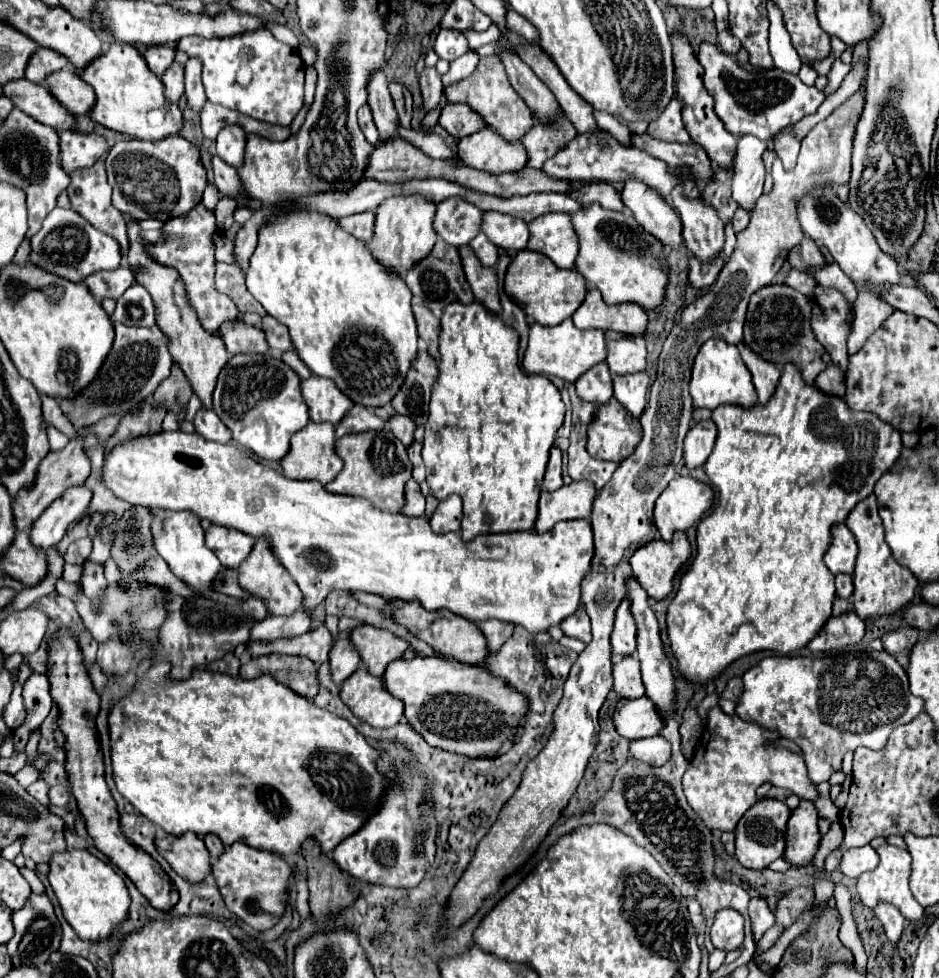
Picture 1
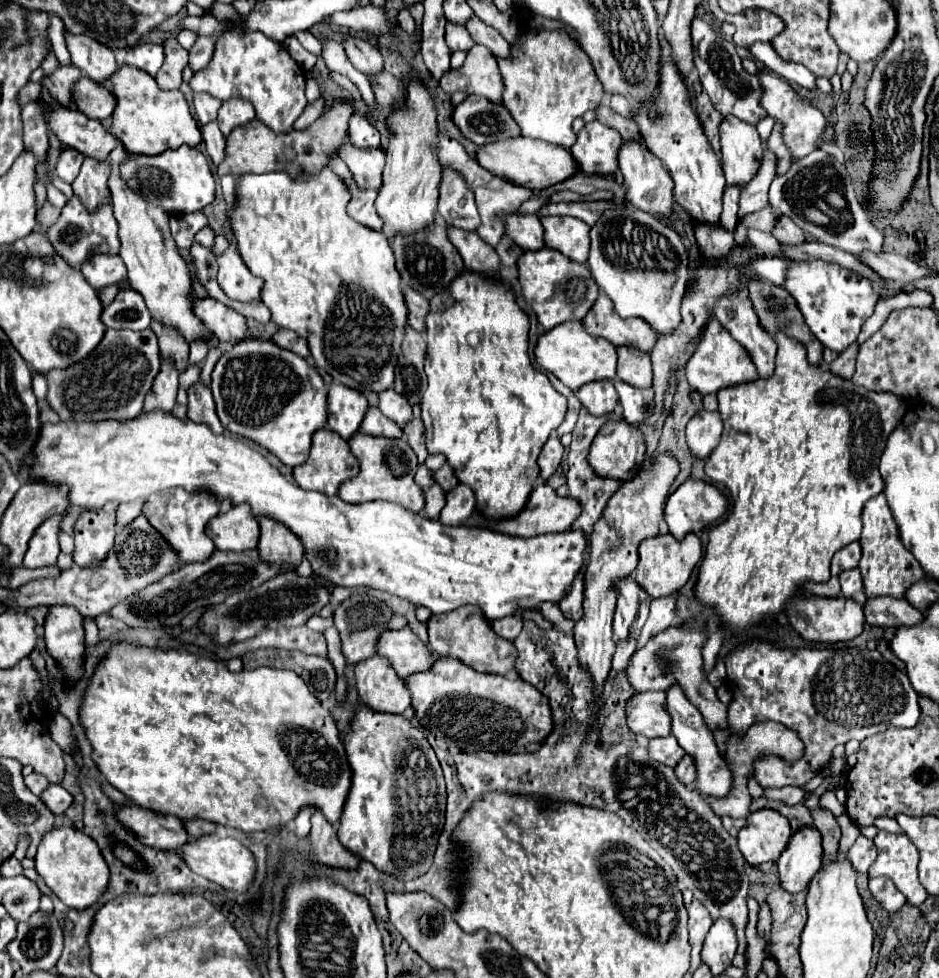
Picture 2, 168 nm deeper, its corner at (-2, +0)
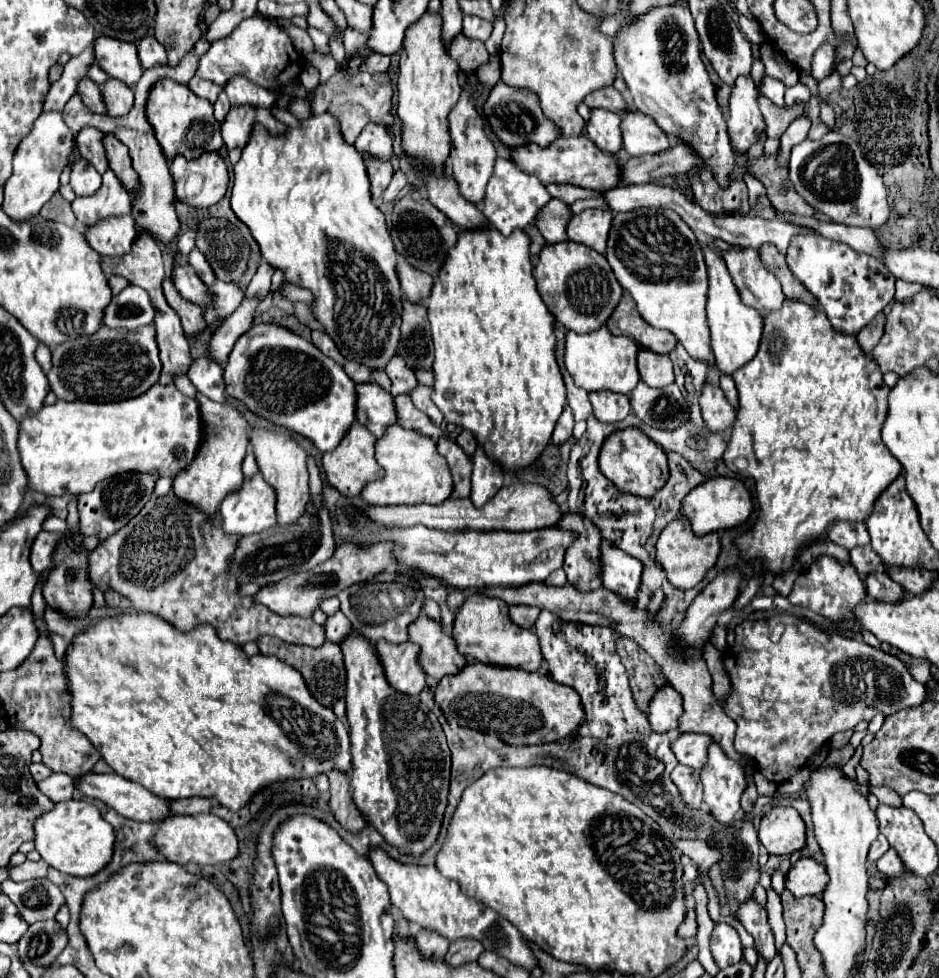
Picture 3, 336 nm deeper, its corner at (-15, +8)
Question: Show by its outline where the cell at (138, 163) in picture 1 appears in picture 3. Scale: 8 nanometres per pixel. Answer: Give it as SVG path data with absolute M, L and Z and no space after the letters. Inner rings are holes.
M203 153L199 159L179 159L171 161L171 175L175 179L175 195L177 199L185 201L191 207L211 207L219 199L223 199L227 187L229 187L229 171L225 161L217 153Z

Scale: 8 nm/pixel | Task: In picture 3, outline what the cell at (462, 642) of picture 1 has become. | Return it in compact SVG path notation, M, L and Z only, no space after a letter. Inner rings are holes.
M471 593L463 607L457 611L453 637L461 655L501 667L519 667L523 671L539 671L543 667L543 655L537 635L531 629L521 629L509 619L509 605L501 599L487 597L483 593Z

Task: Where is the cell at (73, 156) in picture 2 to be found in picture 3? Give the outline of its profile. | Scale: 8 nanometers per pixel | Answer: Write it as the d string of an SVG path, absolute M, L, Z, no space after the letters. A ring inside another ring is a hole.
M79 159L73 165L71 173L71 189L75 191L77 197L89 197L95 195L95 191L101 187L101 175L87 163L87 159Z

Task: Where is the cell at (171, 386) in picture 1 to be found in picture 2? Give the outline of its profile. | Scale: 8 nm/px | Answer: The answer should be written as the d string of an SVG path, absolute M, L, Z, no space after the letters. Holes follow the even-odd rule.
M152 323L152 331L158 335L160 353L164 359L170 359L178 373L186 371L188 367L188 343L178 335L178 331L166 331L160 323Z

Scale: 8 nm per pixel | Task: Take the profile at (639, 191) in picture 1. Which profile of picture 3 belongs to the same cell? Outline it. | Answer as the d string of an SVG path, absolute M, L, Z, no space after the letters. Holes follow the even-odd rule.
M627 109L621 113L621 133L623 149L631 155L659 153L669 147L669 139L667 135L663 135L657 123L637 109Z

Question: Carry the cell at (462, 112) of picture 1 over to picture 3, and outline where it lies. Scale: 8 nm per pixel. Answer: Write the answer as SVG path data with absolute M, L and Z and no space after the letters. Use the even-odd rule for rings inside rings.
M499 81L493 87L483 111L485 111L485 117L487 117L489 125L491 125L491 129L511 149L525 147L525 145L531 145L531 143L535 143L539 147L549 147L553 141L557 141L561 137L559 127L543 115L537 95L533 91L529 91L529 89L525 89L525 87L515 89L511 85Z

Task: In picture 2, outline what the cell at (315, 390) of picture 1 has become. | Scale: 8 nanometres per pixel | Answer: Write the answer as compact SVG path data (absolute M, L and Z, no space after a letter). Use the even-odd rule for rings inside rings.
M332 383L328 389L328 421L326 427L348 439L362 423L368 401L360 391L350 391L342 383Z

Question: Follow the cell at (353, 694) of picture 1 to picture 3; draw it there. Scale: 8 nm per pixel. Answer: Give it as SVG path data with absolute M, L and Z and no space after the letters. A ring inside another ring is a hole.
M379 639L375 647L391 687L407 695L417 695L423 691L423 687L427 685L427 675L419 665L417 643L389 643L385 639Z

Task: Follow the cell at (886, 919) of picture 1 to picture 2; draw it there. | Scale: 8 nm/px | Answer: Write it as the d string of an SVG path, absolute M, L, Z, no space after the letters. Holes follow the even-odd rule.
M870 879L870 893L872 897L890 913L890 915L898 915L898 911L902 911L906 899L904 895L894 887L894 883L890 883L890 879Z

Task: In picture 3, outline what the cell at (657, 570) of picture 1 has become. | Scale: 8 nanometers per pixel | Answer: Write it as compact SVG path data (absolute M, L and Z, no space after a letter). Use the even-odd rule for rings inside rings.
M679 517L671 521L659 535L657 539L657 561L665 569L667 579L677 587L677 589L691 589L697 583L703 581L707 571L717 563L719 551L721 551L721 541L717 533L709 533L705 537L697 537L691 531L691 523L687 517Z

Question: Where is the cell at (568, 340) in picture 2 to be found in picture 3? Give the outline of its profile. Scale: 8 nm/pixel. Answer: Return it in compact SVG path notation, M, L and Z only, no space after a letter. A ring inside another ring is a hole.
M601 327L599 331L579 335L575 331L567 333L567 347L565 347L565 365L571 373L577 387L593 393L593 391L613 391L629 395L635 385L639 383L639 371L637 371L637 353L639 347L629 337L615 337L607 327Z

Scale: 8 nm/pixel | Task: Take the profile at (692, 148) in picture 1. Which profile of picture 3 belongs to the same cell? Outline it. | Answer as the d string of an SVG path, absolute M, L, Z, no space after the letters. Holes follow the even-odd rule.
M603 87L603 89L599 89L599 91L593 91L591 95L587 95L587 97L583 99L583 103L585 103L587 107L591 107L591 109L601 107L601 109L615 111L615 113L621 113L621 111L629 109L627 103L623 101L621 93L619 93L615 87Z

